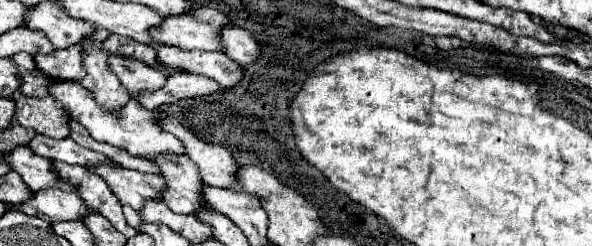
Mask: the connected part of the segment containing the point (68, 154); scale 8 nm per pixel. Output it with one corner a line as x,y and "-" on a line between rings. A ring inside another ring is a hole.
36,134
32,138
32,144
28,144
32,148
32,152
44,156
44,158
52,158
52,160
60,160
66,164
96,164
100,160
106,160
106,156
92,152
88,148
78,146
72,138
64,138
64,140
52,140
52,138
44,138
42,134

